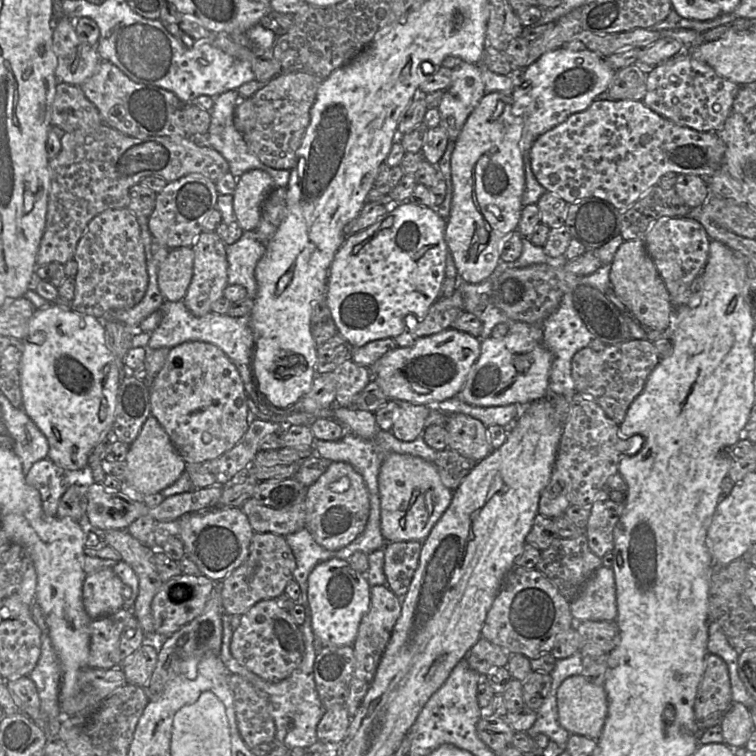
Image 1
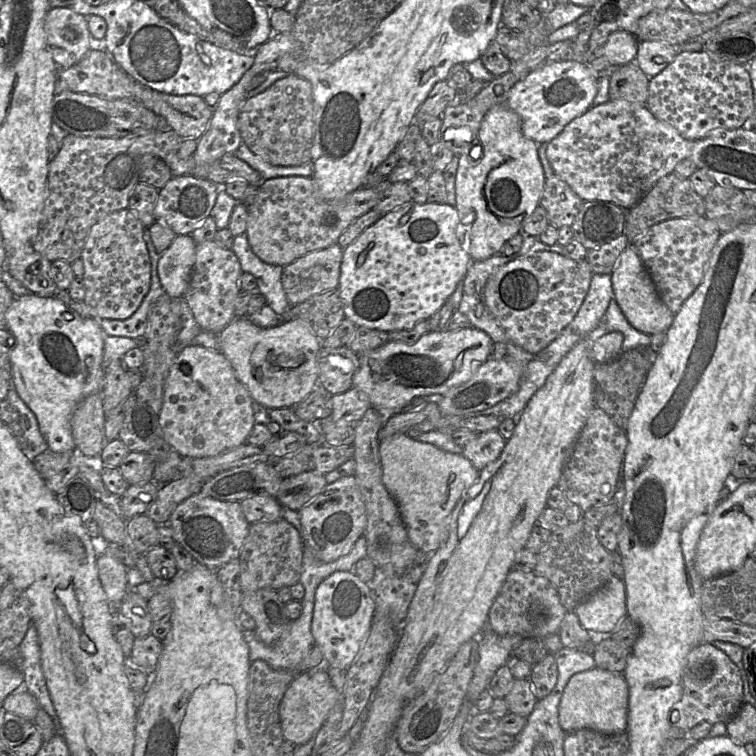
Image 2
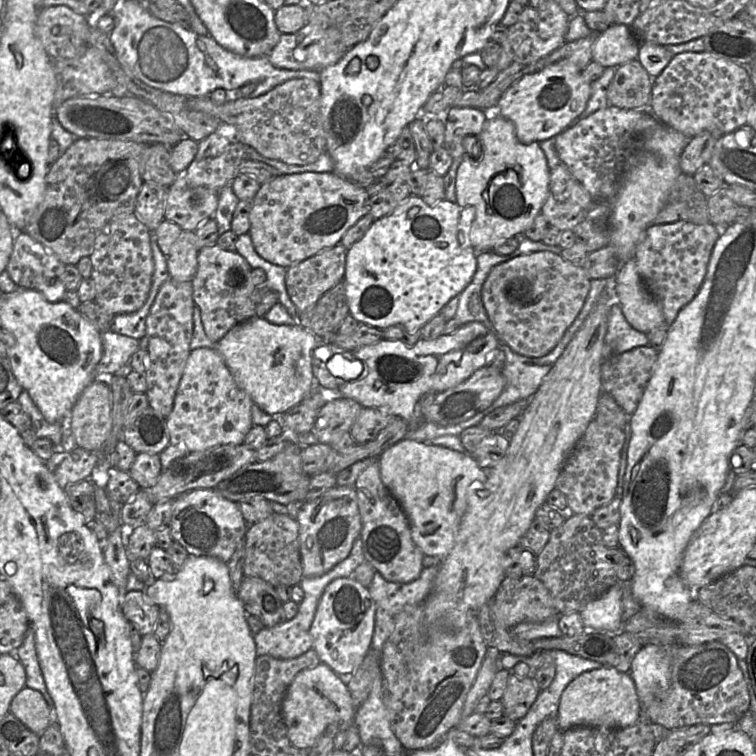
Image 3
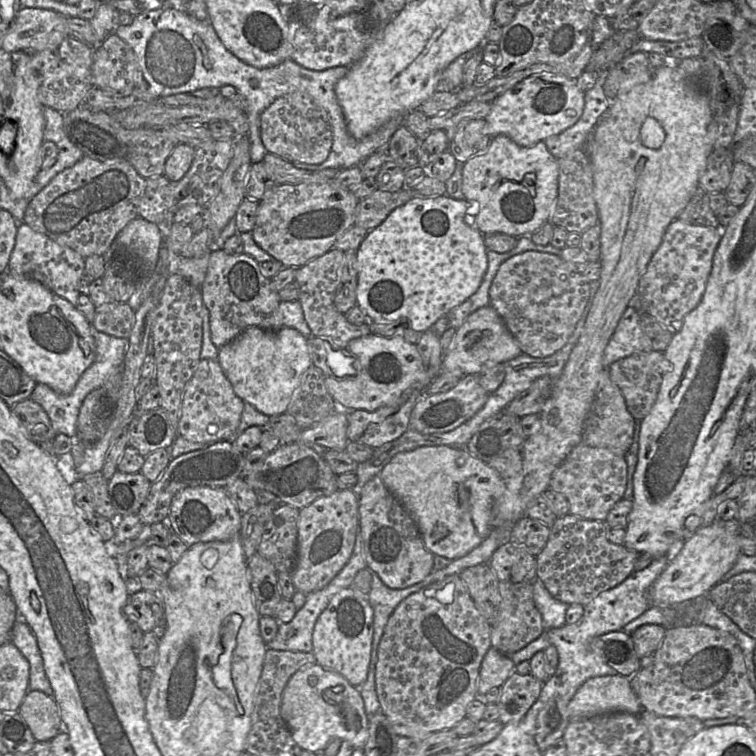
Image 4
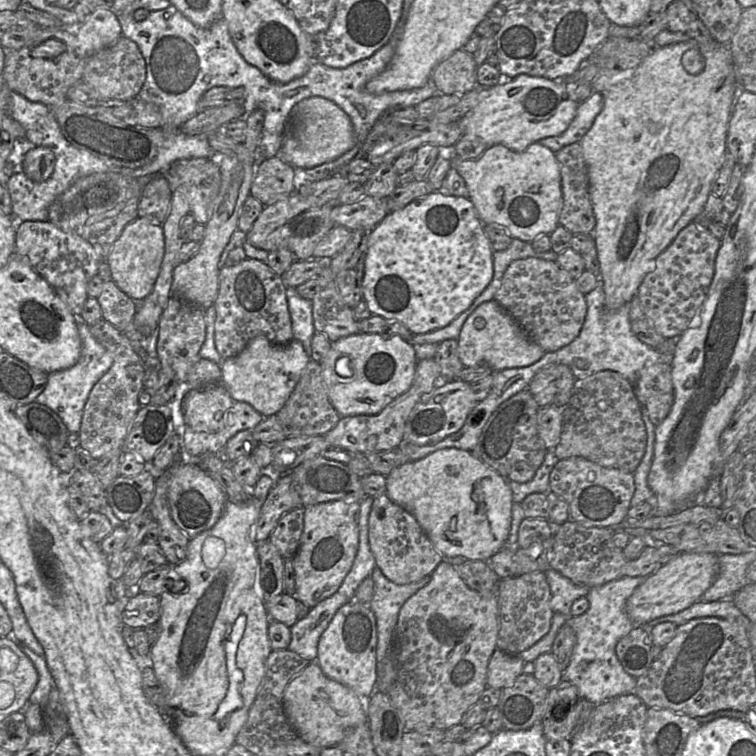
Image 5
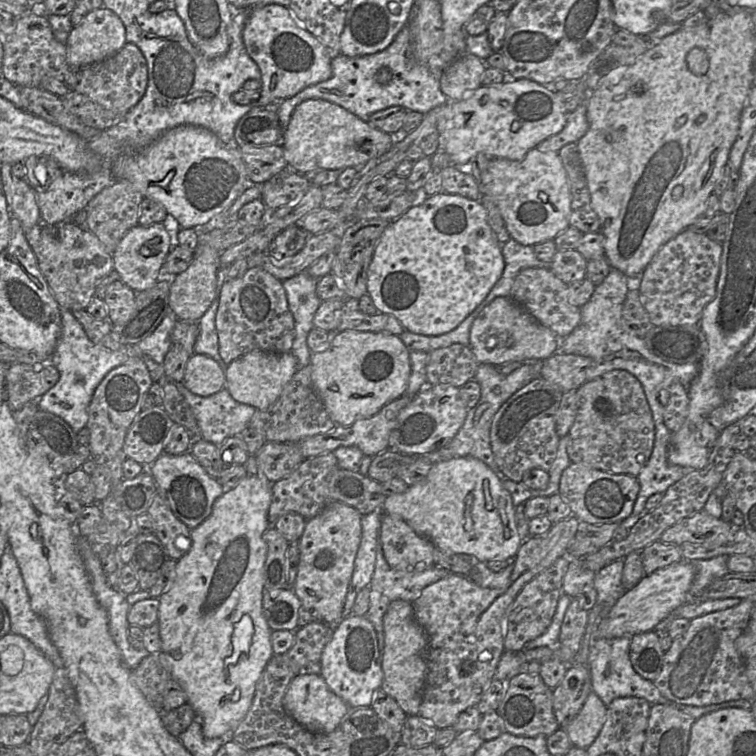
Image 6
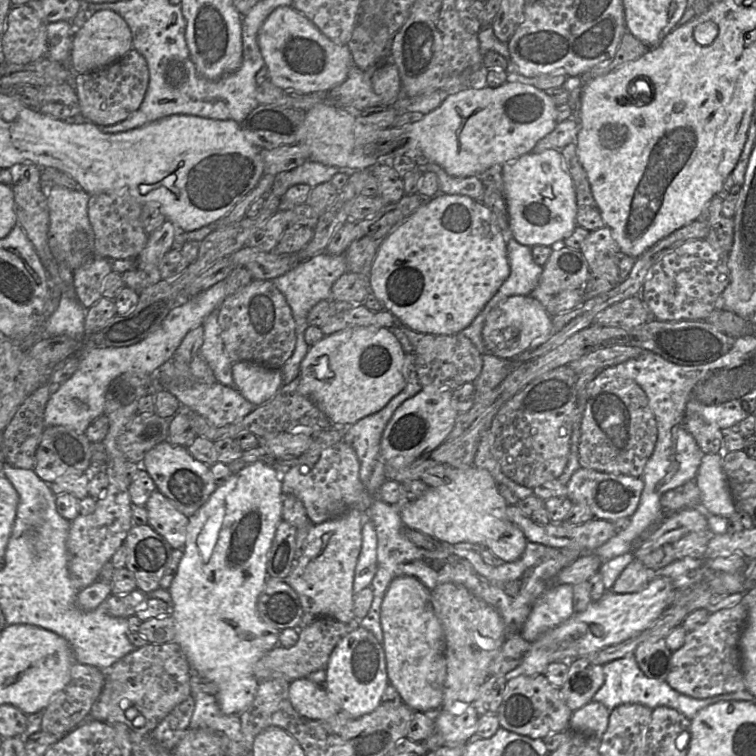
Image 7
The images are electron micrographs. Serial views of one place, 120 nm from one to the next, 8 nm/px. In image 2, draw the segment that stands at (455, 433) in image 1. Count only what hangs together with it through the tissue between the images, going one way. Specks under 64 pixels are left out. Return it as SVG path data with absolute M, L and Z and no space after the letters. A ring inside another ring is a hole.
M498 430L477 433L473 439L462 447L462 455L465 456L477 470L481 471L485 466L500 456L505 445L506 440Z

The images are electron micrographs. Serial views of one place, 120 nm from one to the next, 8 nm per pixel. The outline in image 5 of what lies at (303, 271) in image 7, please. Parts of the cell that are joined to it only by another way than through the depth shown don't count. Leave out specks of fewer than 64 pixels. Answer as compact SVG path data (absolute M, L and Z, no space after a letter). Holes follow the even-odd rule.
M295 287L287 288L286 295L293 337L302 343L310 357L312 337L316 332L313 324L312 300L302 298Z

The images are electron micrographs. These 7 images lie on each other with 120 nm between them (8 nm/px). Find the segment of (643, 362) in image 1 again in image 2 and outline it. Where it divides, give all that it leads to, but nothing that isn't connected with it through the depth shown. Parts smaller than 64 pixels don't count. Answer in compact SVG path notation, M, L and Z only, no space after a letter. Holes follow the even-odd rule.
M650 345L638 346L622 351L618 357L607 363L596 363L593 373L593 398L597 407L604 410L624 431L634 409L635 401L643 388L648 372L656 355Z

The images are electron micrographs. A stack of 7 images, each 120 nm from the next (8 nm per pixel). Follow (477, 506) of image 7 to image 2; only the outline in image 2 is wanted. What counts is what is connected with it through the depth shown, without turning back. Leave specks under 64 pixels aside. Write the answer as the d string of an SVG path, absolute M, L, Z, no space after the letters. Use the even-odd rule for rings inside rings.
M404 433L381 439L378 451L382 482L398 506L410 542L417 550L433 553L448 539L448 516L480 471L465 456L442 451Z

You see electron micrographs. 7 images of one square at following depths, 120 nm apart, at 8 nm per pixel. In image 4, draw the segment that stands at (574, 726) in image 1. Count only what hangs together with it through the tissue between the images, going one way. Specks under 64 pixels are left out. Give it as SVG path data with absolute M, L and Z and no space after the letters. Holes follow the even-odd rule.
M621 674L588 679L568 703L570 719L588 718L608 712L640 714L642 706L630 678Z

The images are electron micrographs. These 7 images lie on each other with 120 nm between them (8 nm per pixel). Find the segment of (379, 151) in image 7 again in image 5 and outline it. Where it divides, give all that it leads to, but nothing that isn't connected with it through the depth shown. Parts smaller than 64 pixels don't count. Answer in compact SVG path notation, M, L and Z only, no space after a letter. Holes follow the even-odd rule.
M520 74L505 85L495 85L480 93L480 102L461 121L463 134L480 137L489 147L504 145L523 152L539 140L563 133L574 119L579 103L572 100L564 81ZM314 96L293 107L280 149L280 158L294 169L310 169L337 159L355 144L356 137L349 116L332 101Z

